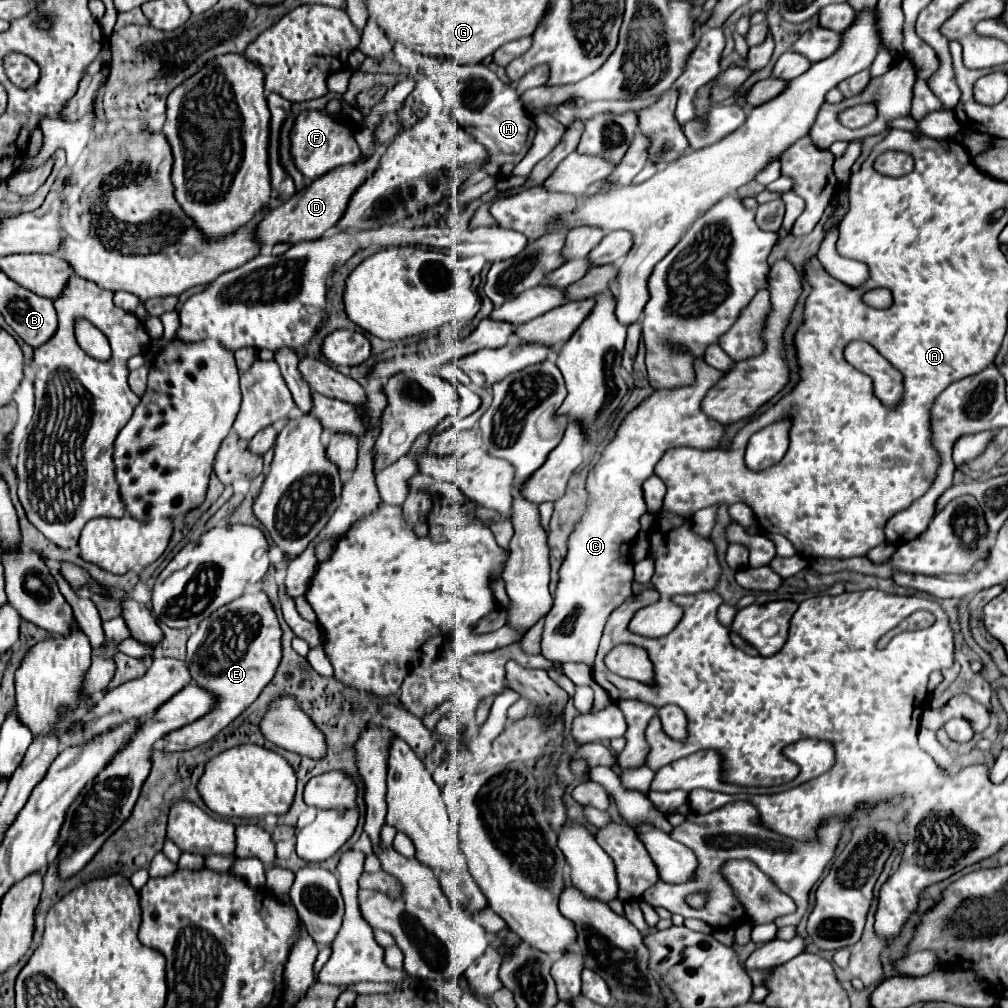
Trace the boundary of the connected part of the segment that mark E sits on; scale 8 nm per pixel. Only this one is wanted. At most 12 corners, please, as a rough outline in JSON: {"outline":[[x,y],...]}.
{"outline":[[266,592],[204,618],[188,640],[196,684],[220,710],[166,734],[212,740],[274,678],[282,628]]}

